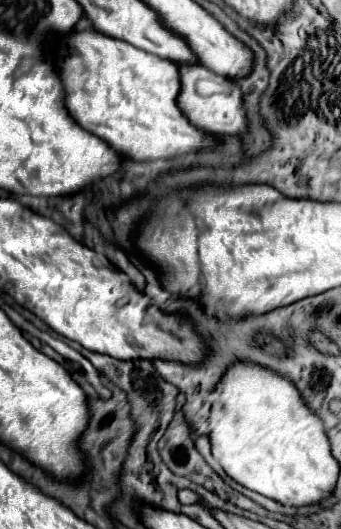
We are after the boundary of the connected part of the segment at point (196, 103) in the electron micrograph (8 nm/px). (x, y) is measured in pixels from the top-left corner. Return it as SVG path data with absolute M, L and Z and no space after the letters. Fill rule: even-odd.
M194 65L192 69L180 69L182 77L182 89L180 89L180 105L184 105L184 111L196 125L202 129L210 129L212 133L222 133L222 135L234 135L240 137L246 133L246 113L244 113L244 99L242 99L242 89L236 83L230 83L224 77L216 77L216 73L204 69L204 65ZM202 81L212 81L214 83L214 93L204 93Z

